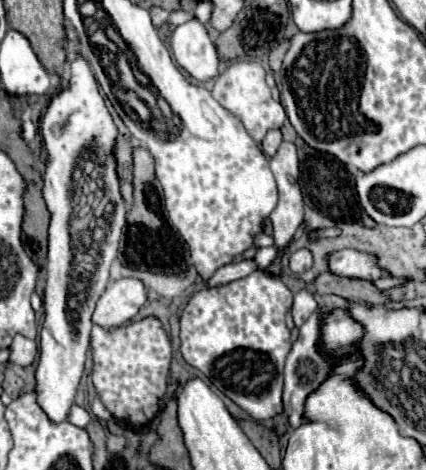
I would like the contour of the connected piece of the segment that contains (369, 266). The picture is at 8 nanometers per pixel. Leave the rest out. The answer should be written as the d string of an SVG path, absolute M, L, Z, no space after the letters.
M339 250L329 256L329 268L333 274L349 276L349 278L363 278L363 280L381 280L387 278L389 272L379 266L375 254L359 252L359 250Z

